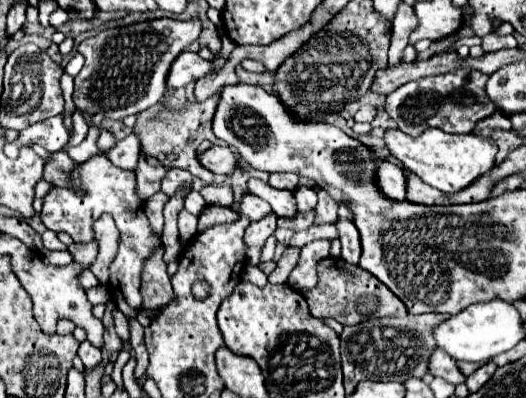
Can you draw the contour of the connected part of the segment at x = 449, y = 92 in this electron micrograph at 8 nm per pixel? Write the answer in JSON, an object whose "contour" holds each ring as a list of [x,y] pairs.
{"contour":[[[457,68],[441,76],[407,82],[385,98],[385,112],[397,122],[397,128],[409,136],[421,136],[427,128],[439,128],[449,134],[473,132],[475,124],[495,112],[495,104],[485,92],[489,76],[471,68]]]}

